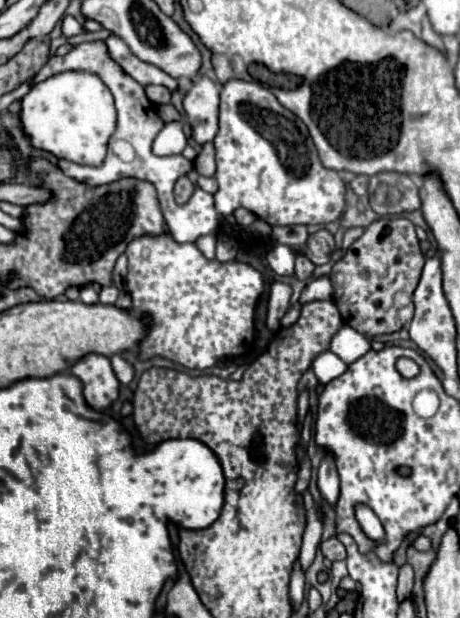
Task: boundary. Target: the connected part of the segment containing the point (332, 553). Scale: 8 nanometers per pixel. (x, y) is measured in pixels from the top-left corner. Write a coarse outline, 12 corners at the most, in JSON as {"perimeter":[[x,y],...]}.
{"perimeter":[[338,538],[320,544],[328,560],[344,560],[346,548]]}

